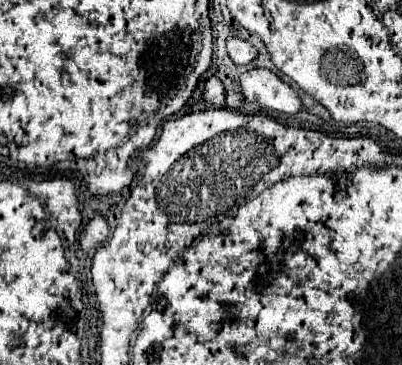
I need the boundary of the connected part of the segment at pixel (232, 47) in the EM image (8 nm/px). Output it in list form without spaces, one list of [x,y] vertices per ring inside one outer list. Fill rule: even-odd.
[[[229,38],[227,40],[227,52],[229,52],[229,58],[235,64],[241,64],[241,66],[251,64],[255,60],[255,56],[257,56],[257,50],[249,42],[245,42],[241,38]]]

